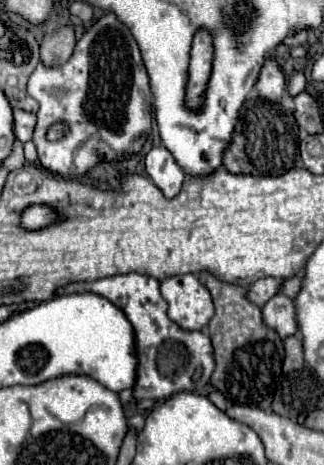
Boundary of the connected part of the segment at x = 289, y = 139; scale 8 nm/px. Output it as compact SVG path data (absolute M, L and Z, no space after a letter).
M251 93L241 107L241 117L223 157L223 165L229 173L247 175L283 175L299 165L299 129L293 117L293 103L269 103Z

